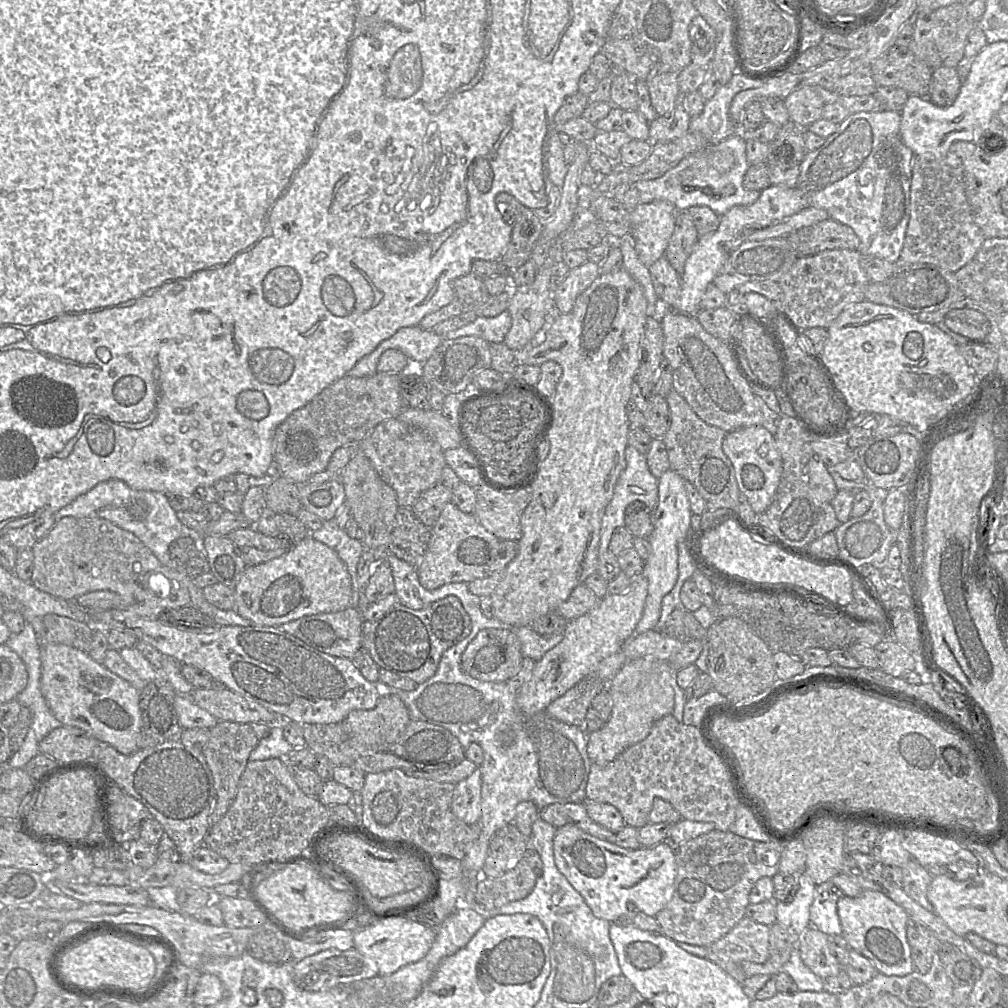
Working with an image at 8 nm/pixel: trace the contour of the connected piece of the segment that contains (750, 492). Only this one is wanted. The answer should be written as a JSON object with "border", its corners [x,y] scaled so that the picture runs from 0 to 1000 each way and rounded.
{"border":[[[756,422],[721,429],[716,445],[725,457],[734,488],[749,509],[758,508],[766,499],[776,470],[776,455],[768,433]]]}

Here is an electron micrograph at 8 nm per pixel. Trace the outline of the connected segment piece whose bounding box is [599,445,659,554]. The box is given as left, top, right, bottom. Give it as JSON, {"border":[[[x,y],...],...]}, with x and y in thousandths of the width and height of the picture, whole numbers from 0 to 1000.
{"border":[[[628,442],[620,445],[621,463],[616,469],[609,484],[609,490],[600,505],[595,527],[594,550],[603,546],[606,533],[611,524],[619,522],[621,504],[630,497],[636,497],[646,509],[650,508],[653,497],[653,474],[651,474],[642,461],[641,451],[635,449]]]}

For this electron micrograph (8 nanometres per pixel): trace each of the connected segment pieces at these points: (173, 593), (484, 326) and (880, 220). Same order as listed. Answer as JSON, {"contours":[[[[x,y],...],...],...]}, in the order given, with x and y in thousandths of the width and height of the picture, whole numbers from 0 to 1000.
{"contours":[[[[63,513],[32,542],[33,567],[30,577],[39,585],[65,596],[78,590],[107,585],[122,593],[122,604],[144,613],[158,613],[167,604],[189,600],[188,576],[182,563],[169,563],[162,561],[150,546],[131,528],[97,513]]],[[[500,308],[493,313],[474,313],[469,319],[444,329],[442,336],[451,336],[459,333],[474,333],[484,340],[500,340],[501,333],[508,321],[505,308]]],[[[888,110],[852,111],[842,114],[816,145],[802,151],[794,163],[791,186],[802,197],[802,204],[820,209],[823,217],[846,227],[853,237],[854,254],[868,254],[890,261],[903,216],[903,186],[906,151],[893,135],[894,113]]]]}

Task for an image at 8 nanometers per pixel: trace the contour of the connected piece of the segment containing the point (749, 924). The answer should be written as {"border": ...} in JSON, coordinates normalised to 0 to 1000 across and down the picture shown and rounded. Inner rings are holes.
{"border":[[[738,909],[721,927],[713,933],[701,938],[701,951],[711,956],[720,965],[727,969],[733,975],[736,975],[741,969],[734,960],[734,955],[738,953],[756,956],[763,952],[763,925],[764,919],[752,916],[743,910]]]}

